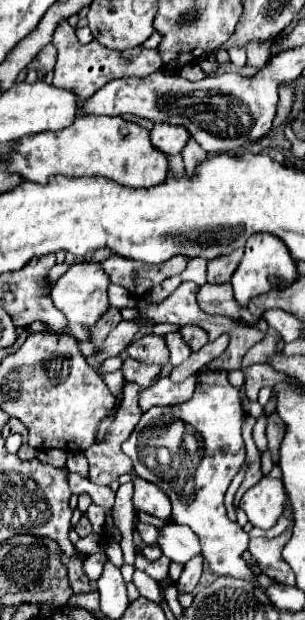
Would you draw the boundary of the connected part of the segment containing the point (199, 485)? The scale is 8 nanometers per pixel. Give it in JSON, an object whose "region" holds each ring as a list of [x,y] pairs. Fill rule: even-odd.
{"region":[[[207,372],[197,376],[197,386],[195,394],[189,402],[181,406],[171,406],[171,408],[151,408],[147,410],[135,430],[131,432],[129,440],[123,442],[123,452],[133,460],[133,472],[147,480],[157,484],[171,500],[173,504],[173,516],[171,520],[175,524],[185,524],[189,526],[201,540],[203,544],[203,558],[209,562],[211,570],[219,576],[233,576],[233,578],[243,578],[247,582],[253,582],[253,574],[247,568],[243,560],[243,552],[247,550],[249,536],[243,532],[243,528],[237,522],[231,522],[225,510],[225,492],[233,480],[233,476],[241,470],[243,460],[245,460],[245,444],[241,438],[241,424],[245,420],[241,402],[239,402],[239,392],[233,388],[227,380],[227,372]],[[175,420],[181,420],[189,424],[193,430],[199,432],[203,440],[203,456],[199,458],[197,464],[187,466],[187,476],[181,478],[179,464],[165,466],[153,450],[153,438],[157,436],[157,428],[163,428]]]}

